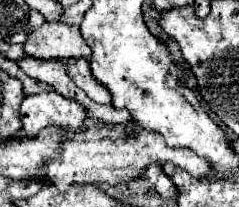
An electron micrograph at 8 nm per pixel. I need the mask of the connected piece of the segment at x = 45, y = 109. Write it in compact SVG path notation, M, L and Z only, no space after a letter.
M41 92L25 96L21 104L23 128L21 136L35 136L47 126L61 126L65 130L79 130L87 118L87 110L57 92Z

